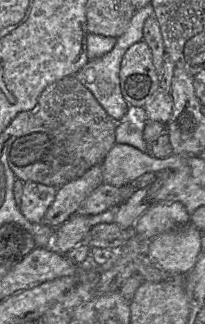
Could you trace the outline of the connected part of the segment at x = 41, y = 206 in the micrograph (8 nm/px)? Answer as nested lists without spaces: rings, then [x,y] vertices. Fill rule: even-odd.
[[[24,182],[19,209],[27,220],[40,224],[56,197],[57,187]]]

